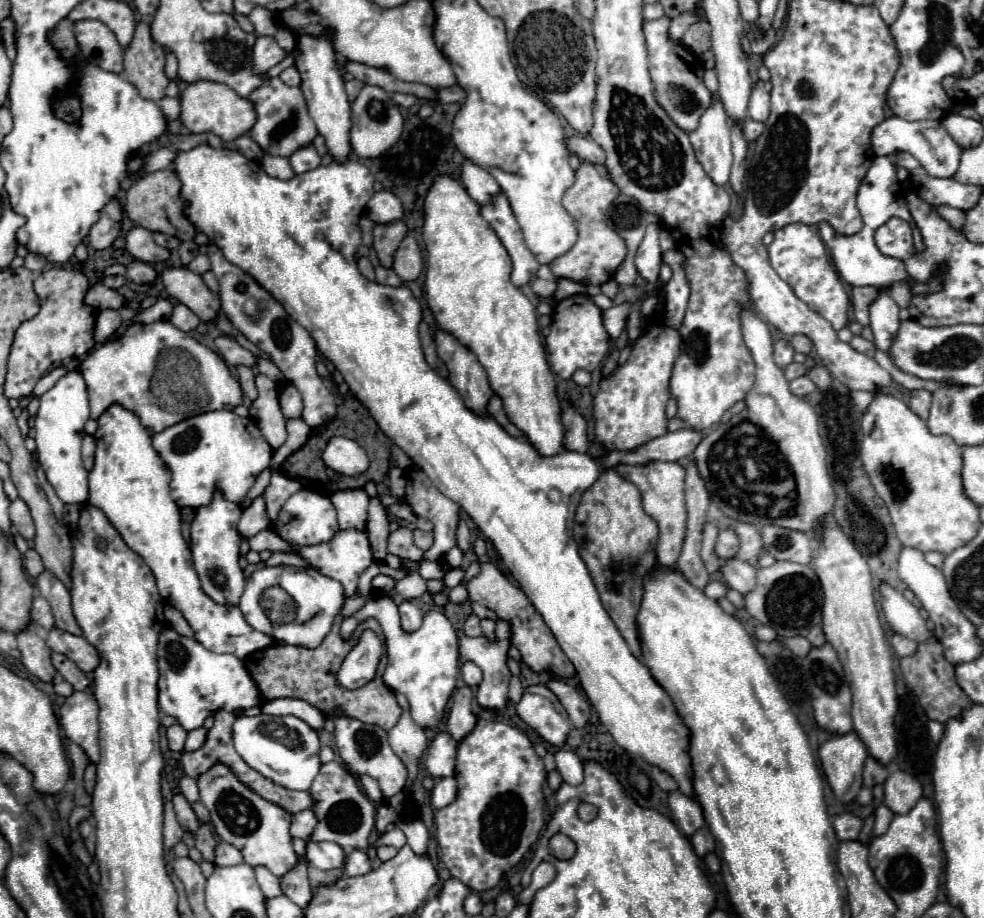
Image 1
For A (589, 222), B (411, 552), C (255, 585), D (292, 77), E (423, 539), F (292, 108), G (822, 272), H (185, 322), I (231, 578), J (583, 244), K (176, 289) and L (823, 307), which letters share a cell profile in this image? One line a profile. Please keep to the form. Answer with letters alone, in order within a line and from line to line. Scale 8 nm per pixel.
A J
B
C
D
E
F
G L
H
I
K

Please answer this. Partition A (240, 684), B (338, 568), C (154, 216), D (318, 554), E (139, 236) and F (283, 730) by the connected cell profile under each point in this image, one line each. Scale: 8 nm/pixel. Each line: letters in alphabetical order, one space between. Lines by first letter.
A
B D
C
E
F

